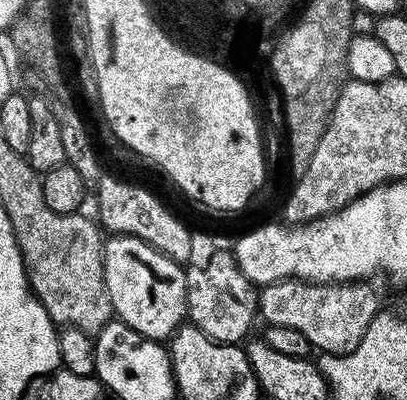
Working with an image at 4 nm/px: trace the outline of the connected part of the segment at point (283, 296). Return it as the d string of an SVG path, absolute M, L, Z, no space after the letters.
M279 280L277 284L265 284L258 292L258 316L265 325L290 326L306 334L313 349L329 356L345 356L350 354L362 342L366 330L374 322L374 318L382 311L380 292L372 282L341 282L339 284L310 284L307 280Z

